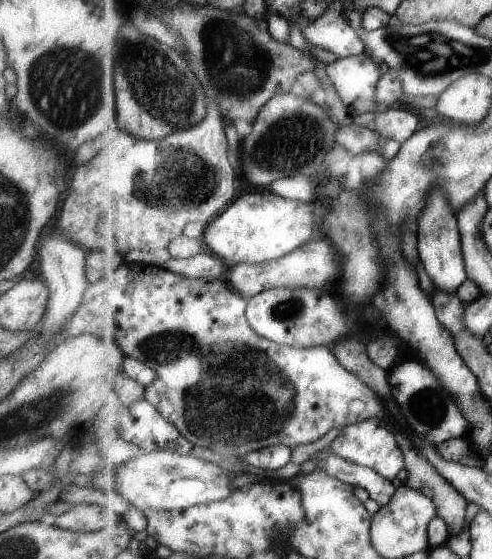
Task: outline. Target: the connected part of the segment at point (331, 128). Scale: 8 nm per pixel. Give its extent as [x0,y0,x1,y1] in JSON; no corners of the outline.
[242,93,340,186]

